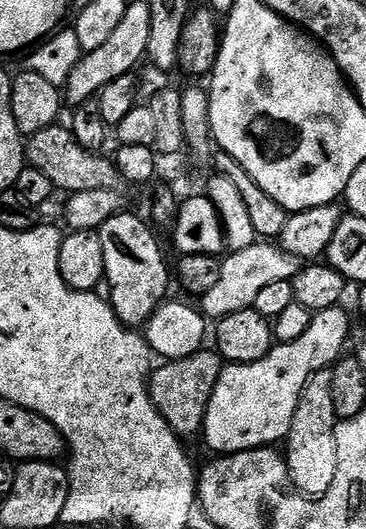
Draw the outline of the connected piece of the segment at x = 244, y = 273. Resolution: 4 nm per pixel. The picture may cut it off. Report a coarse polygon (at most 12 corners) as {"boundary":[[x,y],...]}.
{"boundary":[[275,242],[223,256],[199,300],[208,317],[255,308],[302,260]]}

